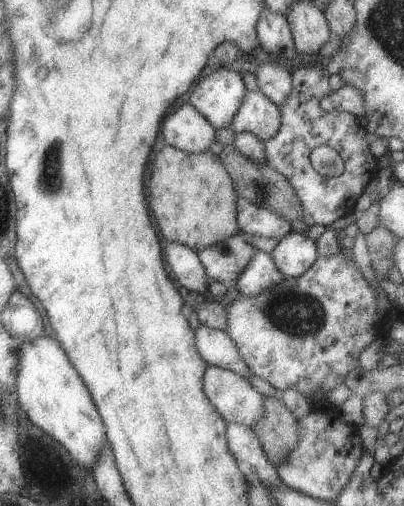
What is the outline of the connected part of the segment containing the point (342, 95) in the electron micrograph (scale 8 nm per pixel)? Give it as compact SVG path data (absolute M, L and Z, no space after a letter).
M345 85L340 87L340 89L336 89L336 91L332 90L332 93L328 93L328 95L320 99L319 105L326 112L336 109L342 114L352 113L358 120L361 117L366 117L364 115L364 111L366 111L364 109L364 97L352 85Z

